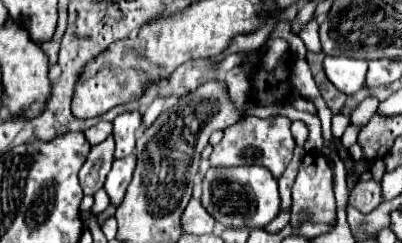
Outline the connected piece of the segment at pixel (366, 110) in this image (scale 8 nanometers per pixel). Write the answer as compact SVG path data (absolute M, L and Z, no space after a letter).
M372 94L366 96L366 98L358 104L358 108L352 112L352 122L354 122L354 124L366 124L366 122L374 116L376 108L378 108L378 98L372 96Z

